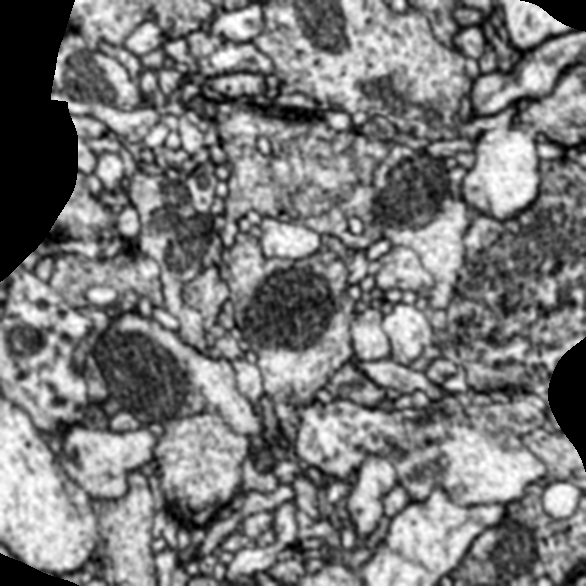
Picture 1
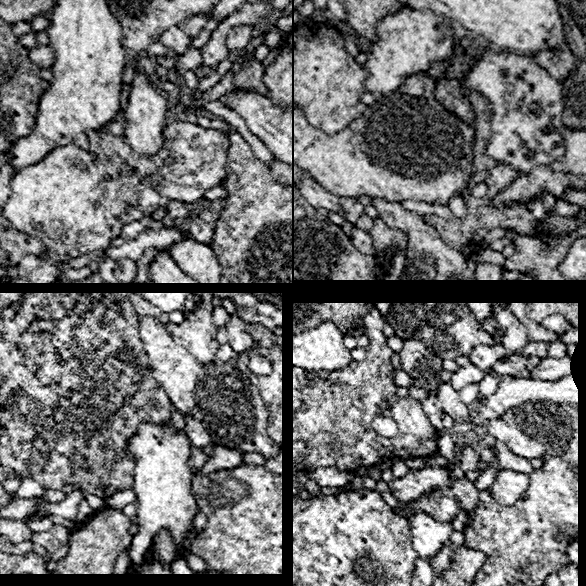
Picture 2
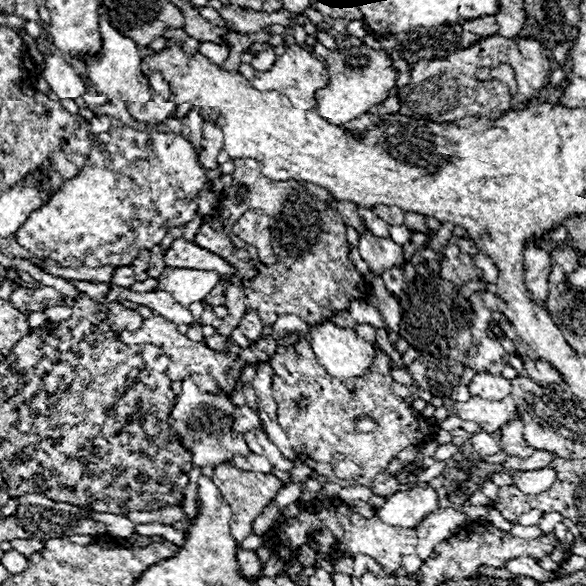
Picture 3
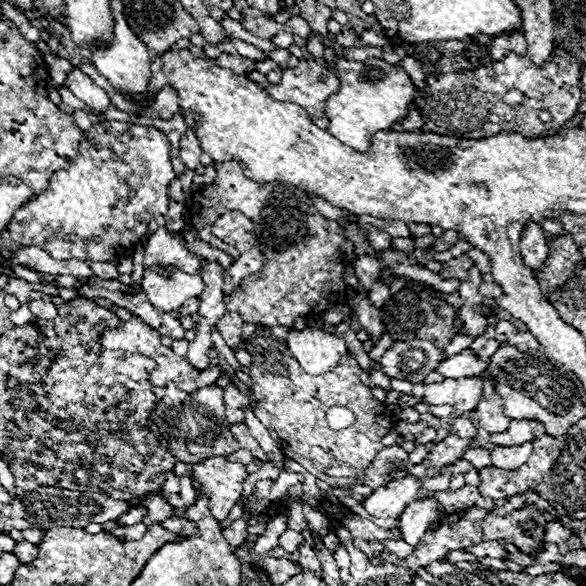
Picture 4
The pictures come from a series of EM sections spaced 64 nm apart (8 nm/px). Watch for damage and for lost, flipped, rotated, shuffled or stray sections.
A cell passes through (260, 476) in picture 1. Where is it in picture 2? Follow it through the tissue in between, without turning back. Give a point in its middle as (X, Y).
(249, 75)

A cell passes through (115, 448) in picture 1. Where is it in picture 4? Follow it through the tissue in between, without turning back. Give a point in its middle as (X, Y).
(376, 91)

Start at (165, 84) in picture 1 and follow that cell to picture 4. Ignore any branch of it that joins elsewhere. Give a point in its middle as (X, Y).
(461, 426)

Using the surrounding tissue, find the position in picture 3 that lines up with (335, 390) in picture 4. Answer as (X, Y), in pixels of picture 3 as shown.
(363, 395)

